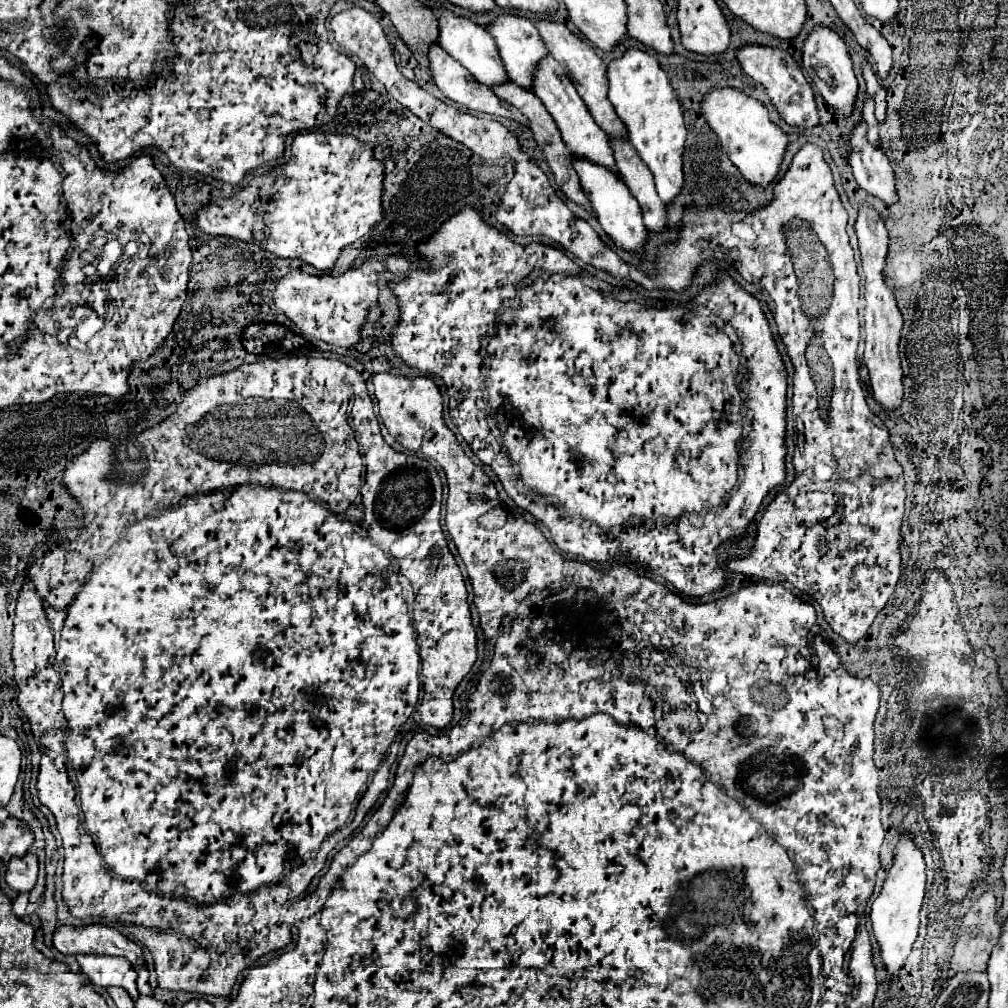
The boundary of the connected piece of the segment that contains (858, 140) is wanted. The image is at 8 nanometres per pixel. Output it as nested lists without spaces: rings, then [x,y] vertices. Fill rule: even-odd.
[[[858,122],[850,134],[850,152],[846,156],[860,188],[878,196],[884,204],[894,204],[894,172],[880,146],[872,146],[866,138],[866,124]]]

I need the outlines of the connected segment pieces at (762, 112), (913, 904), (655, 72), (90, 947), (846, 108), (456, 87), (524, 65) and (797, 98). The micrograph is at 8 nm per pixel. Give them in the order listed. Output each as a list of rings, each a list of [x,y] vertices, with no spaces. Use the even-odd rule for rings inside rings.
[[[712,88],[708,94],[704,94],[700,112],[706,118],[708,126],[714,130],[714,134],[720,138],[724,152],[730,156],[734,166],[748,182],[766,186],[774,180],[786,150],[788,136],[778,124],[770,120],[766,104],[744,94],[738,88]]]
[[[908,834],[902,836],[902,840],[896,846],[894,864],[888,870],[888,878],[878,894],[878,898],[872,902],[872,930],[876,936],[876,942],[880,946],[882,962],[890,976],[898,976],[902,970],[914,940],[918,938],[918,912],[924,898],[926,888],[926,864],[922,858],[922,852],[916,848],[916,844],[910,840]]]
[[[628,48],[624,56],[610,60],[606,68],[606,80],[608,100],[614,106],[618,118],[624,122],[630,144],[654,174],[658,196],[662,202],[670,204],[684,184],[682,152],[686,140],[682,106],[672,82],[668,80],[658,60],[638,48]]]
[[[88,924],[82,928],[74,928],[74,926],[58,926],[54,932],[54,948],[60,950],[66,956],[80,956],[80,954],[92,954],[92,956],[120,956],[126,958],[128,962],[132,962],[132,968],[138,974],[138,992],[144,996],[152,996],[152,988],[148,984],[148,970],[144,964],[144,954],[140,950],[138,944],[134,944],[132,940],[124,938],[118,930],[104,926],[104,924]]]
[[[816,24],[814,30],[808,34],[808,38],[804,40],[802,64],[804,64],[804,70],[808,72],[808,76],[818,86],[826,104],[830,104],[836,110],[836,114],[850,116],[852,102],[854,102],[856,92],[858,92],[858,80],[854,76],[852,60],[850,60],[850,54],[848,54],[844,40],[834,30],[830,30],[828,26]]]
[[[430,44],[430,50],[428,50],[428,60],[430,60],[430,74],[432,74],[432,80],[434,84],[440,88],[440,92],[450,98],[452,102],[456,104],[462,104],[470,110],[478,110],[478,112],[488,112],[492,116],[504,116],[504,118],[512,118],[512,120],[518,120],[520,124],[526,124],[526,118],[508,102],[500,100],[488,86],[484,84],[478,84],[478,80],[474,80],[474,76],[470,76],[470,72],[466,72],[466,68],[454,60],[448,52],[444,52],[438,44]]]
[[[504,12],[500,16],[496,16],[488,26],[486,30],[490,32],[490,36],[496,40],[496,46],[498,46],[498,54],[500,54],[500,60],[506,68],[506,74],[510,80],[514,80],[516,84],[522,84],[524,88],[530,90],[530,80],[532,80],[532,70],[534,66],[538,64],[538,60],[542,56],[546,56],[546,46],[542,44],[542,38],[536,30],[536,26],[528,20],[528,18],[522,18],[522,16],[516,16],[512,12]]]
[[[742,44],[736,50],[736,58],[742,70],[758,84],[768,90],[768,96],[780,116],[794,126],[814,126],[818,124],[818,112],[814,104],[814,94],[810,84],[806,82],[798,62],[780,46],[764,46],[764,44]]]

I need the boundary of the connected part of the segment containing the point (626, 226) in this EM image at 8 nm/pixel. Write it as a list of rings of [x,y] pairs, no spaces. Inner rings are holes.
[[[572,156],[572,166],[578,172],[582,192],[586,194],[602,230],[614,240],[616,246],[620,246],[624,250],[642,250],[648,230],[642,224],[642,212],[638,208],[638,202],[630,196],[626,184],[610,168],[604,168],[600,164],[594,164],[580,156]]]

